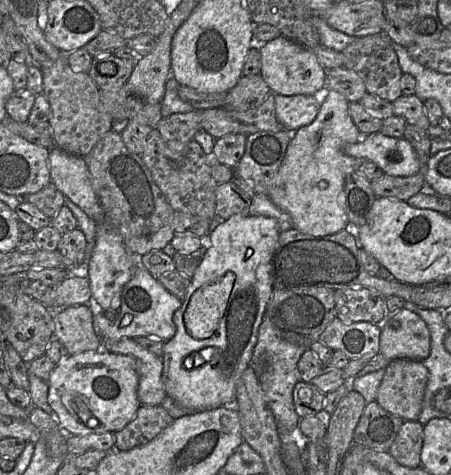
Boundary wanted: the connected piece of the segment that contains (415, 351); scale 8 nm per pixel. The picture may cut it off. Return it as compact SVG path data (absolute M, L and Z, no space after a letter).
M403 307L386 316L380 335L380 354L386 359L422 361L430 350L430 332L417 314Z

